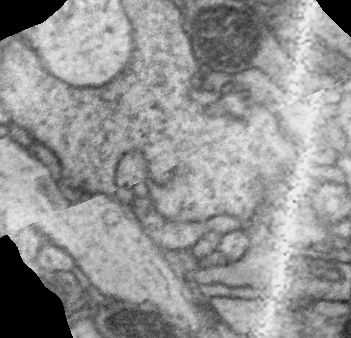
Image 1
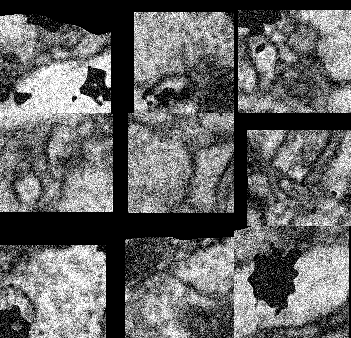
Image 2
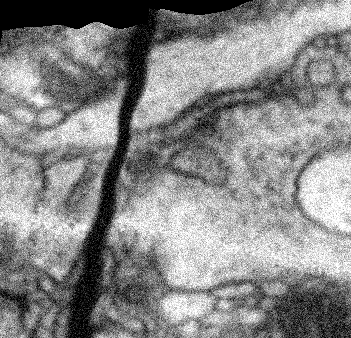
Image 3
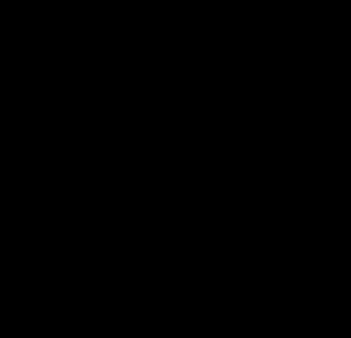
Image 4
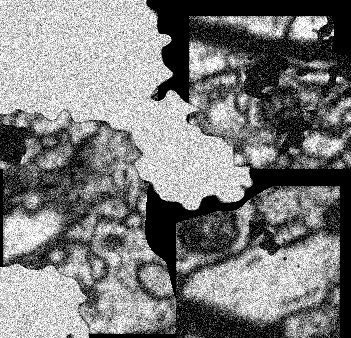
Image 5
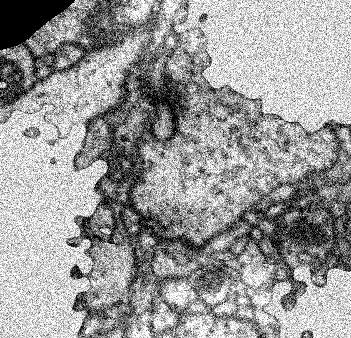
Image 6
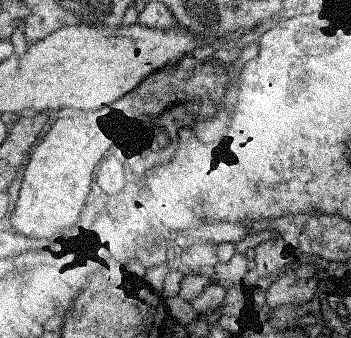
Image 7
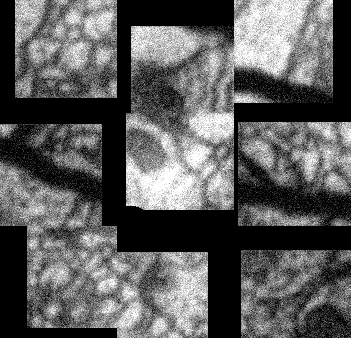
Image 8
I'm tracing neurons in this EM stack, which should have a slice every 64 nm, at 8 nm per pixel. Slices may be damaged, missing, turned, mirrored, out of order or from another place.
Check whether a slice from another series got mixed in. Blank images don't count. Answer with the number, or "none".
none

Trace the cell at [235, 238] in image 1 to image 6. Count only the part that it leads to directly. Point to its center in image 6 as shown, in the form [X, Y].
[101, 222]

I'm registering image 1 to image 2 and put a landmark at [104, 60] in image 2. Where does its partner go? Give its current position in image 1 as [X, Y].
[68, 239]

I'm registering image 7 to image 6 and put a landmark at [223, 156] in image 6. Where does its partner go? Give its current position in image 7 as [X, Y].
[258, 159]

